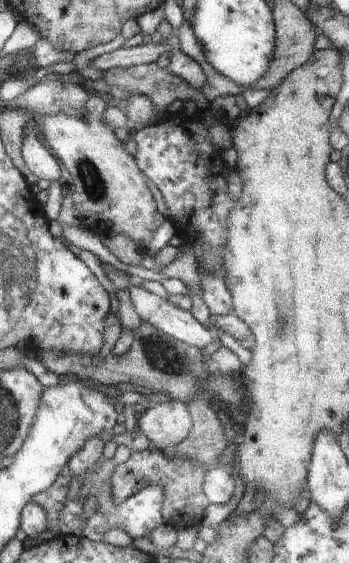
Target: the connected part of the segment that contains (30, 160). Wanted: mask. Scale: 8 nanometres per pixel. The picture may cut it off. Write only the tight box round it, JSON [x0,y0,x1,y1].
[21,123,60,181]

